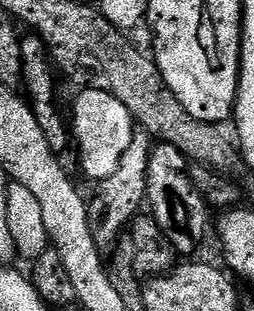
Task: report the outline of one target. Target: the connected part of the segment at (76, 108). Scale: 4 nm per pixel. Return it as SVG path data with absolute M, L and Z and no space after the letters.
M83 88L76 93L77 101L71 104L71 134L75 139L75 150L81 154L81 166L90 182L103 178L111 178L123 159L127 146L131 146L131 138L135 131L133 116L119 102L119 98L111 98L111 94L103 94L94 88Z

